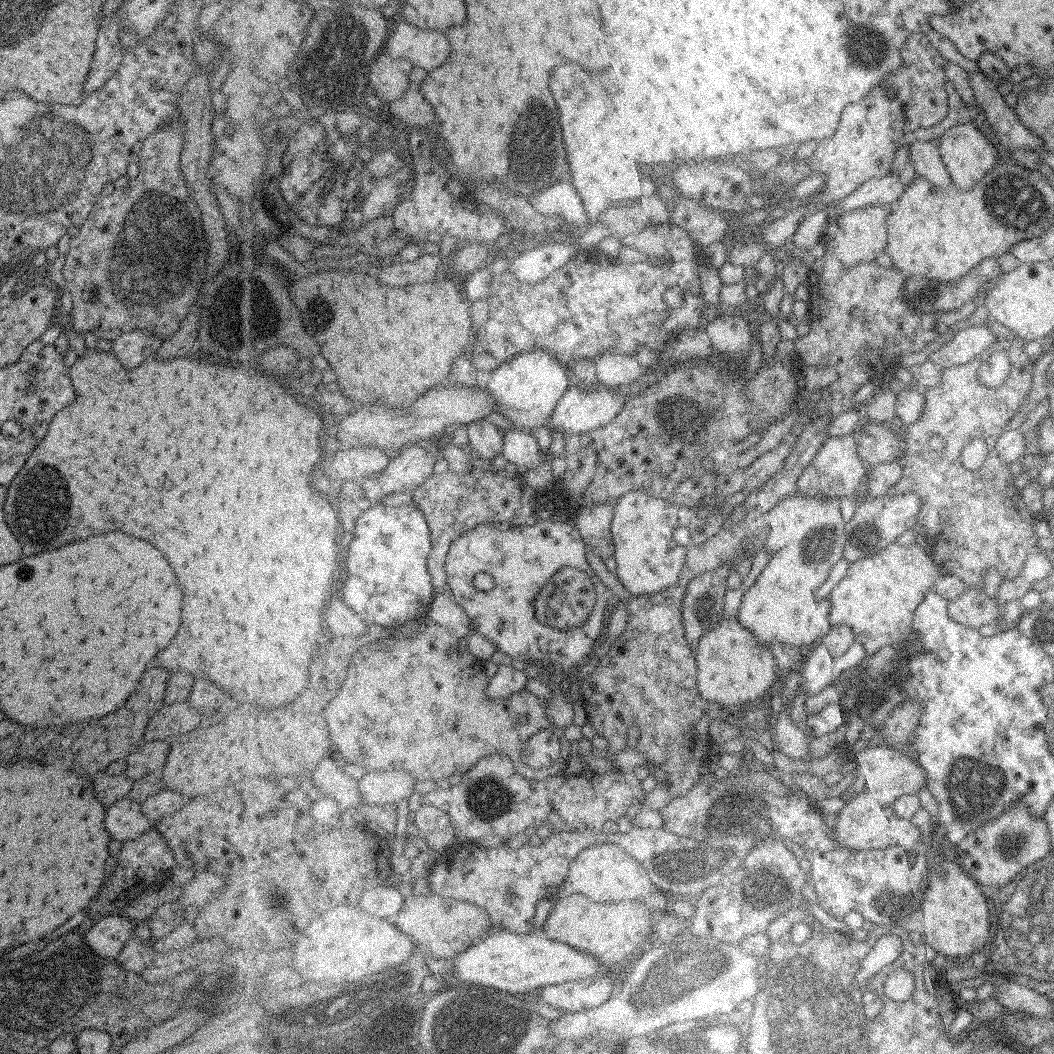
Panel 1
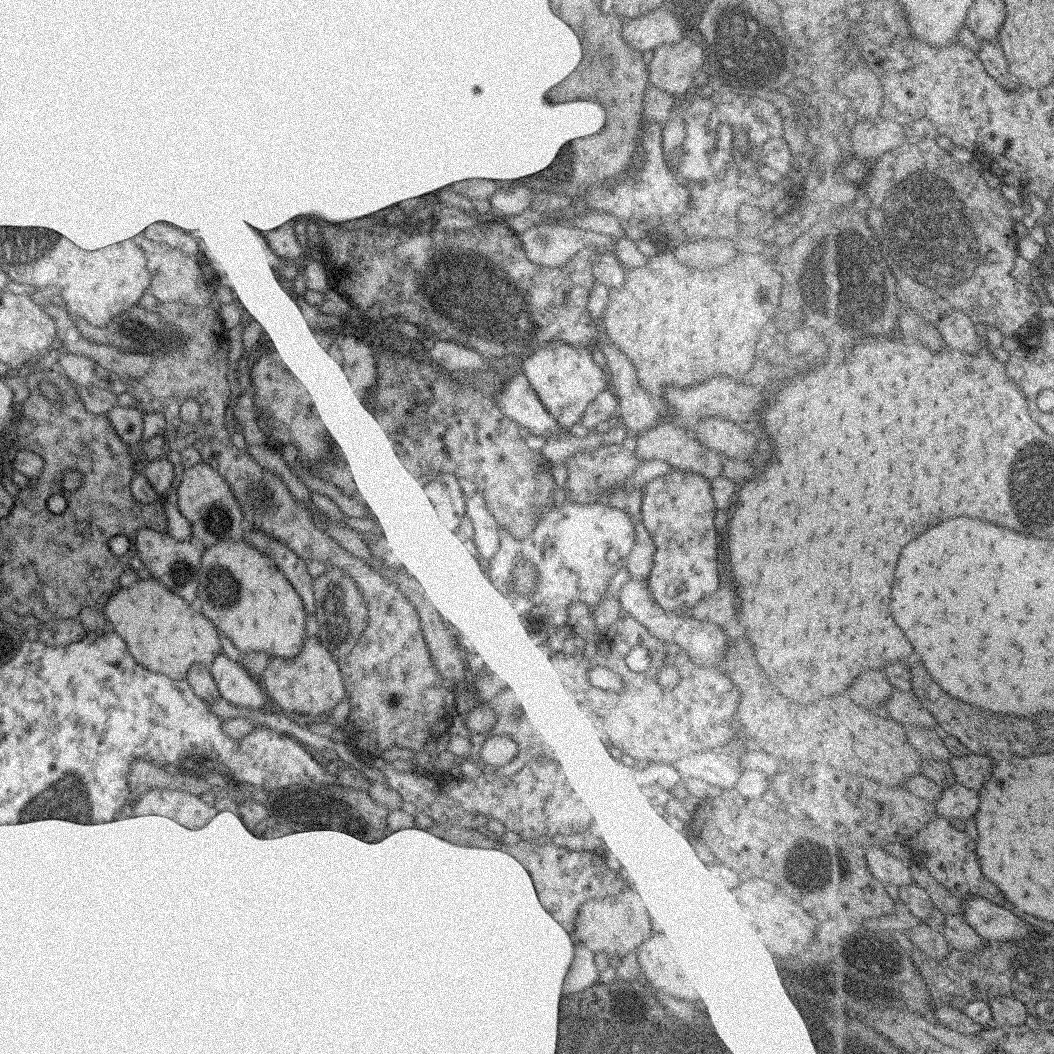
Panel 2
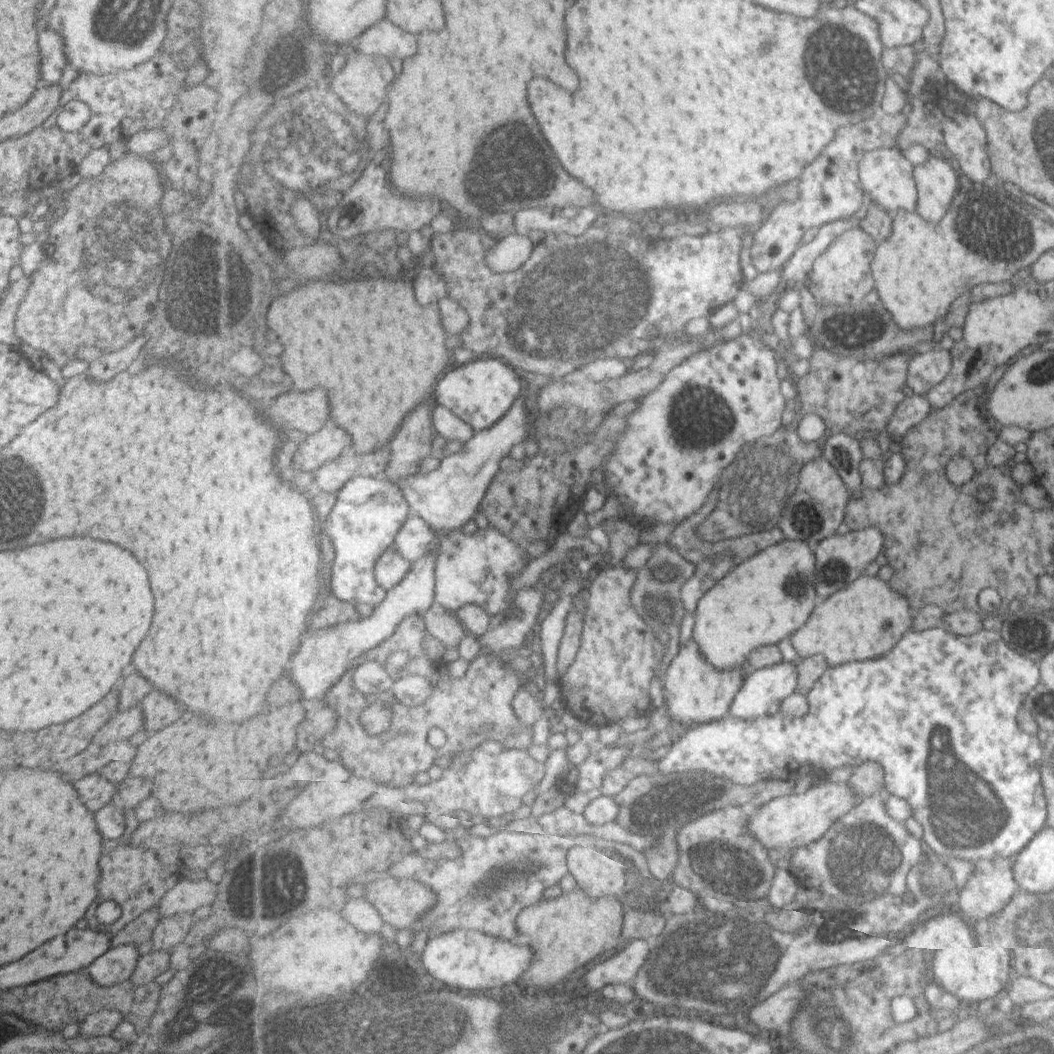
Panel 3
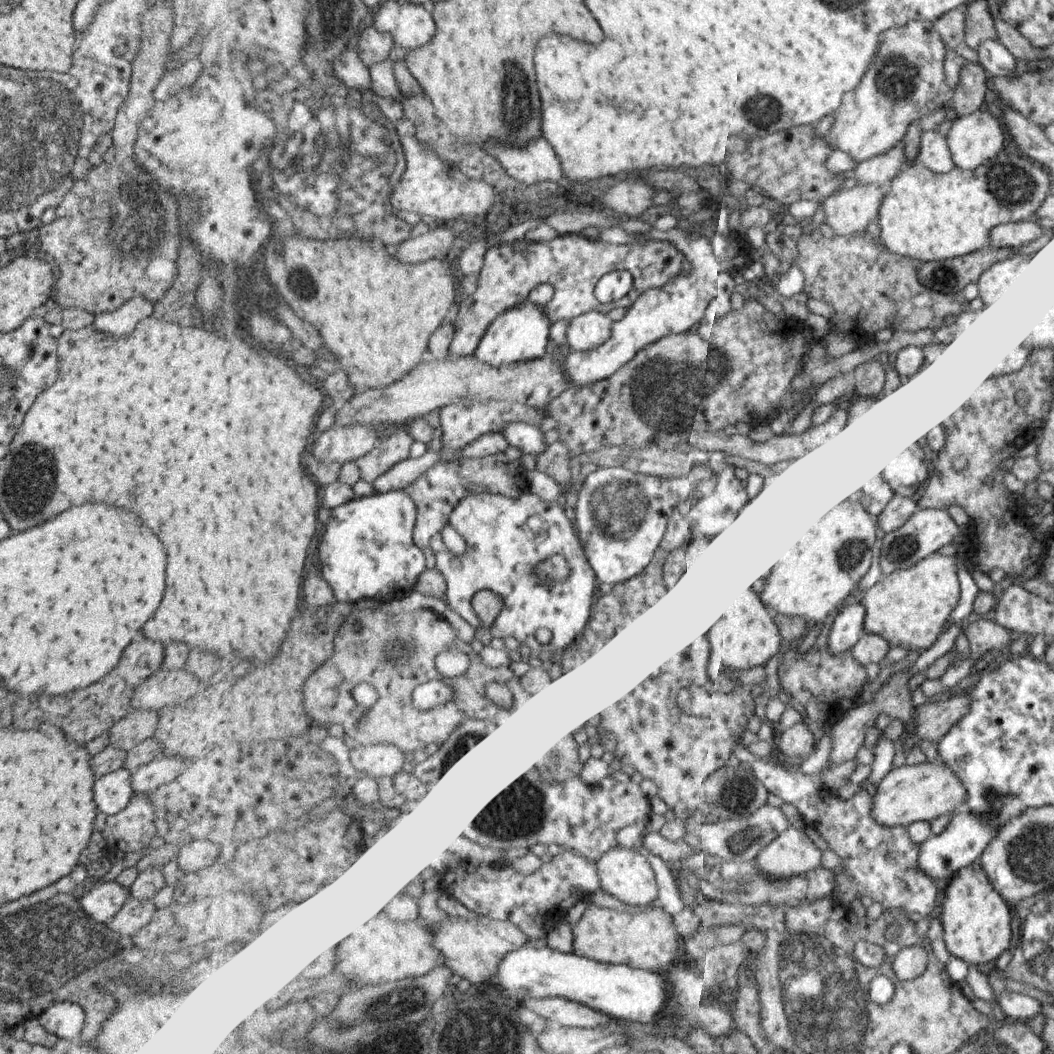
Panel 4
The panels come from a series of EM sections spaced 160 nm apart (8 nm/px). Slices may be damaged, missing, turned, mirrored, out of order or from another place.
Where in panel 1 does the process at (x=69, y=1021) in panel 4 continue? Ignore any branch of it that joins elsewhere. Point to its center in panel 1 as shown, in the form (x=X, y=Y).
(x=94, y=1045)

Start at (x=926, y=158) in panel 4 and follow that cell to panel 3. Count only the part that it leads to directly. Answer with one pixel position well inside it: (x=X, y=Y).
(x=886, y=175)

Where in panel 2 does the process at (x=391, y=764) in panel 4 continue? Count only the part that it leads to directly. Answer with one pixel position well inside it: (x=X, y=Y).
(x=719, y=770)

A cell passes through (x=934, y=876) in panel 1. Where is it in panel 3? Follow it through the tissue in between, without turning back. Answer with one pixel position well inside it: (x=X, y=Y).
(x=973, y=963)

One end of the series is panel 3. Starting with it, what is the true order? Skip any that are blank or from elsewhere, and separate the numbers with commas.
3, 2, 1, 4

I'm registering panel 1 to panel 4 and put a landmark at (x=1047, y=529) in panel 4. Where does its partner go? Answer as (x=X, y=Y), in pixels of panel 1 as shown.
(x=1025, y=508)

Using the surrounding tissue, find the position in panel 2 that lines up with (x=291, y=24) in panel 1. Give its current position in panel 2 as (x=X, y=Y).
(x=779, y=0)

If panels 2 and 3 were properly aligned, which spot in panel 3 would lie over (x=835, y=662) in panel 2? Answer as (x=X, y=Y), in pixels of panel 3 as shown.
(x=207, y=663)

